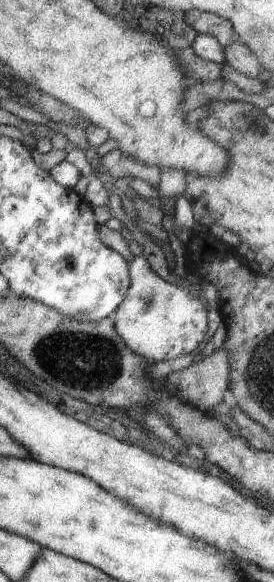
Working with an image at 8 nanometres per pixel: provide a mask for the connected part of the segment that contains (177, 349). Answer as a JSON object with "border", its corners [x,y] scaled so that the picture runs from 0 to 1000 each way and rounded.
{"border":[[[489,440],[474,448],[474,497],[416,538],[416,565],[482,607],[544,622],[628,620],[693,607],[715,608],[759,569],[759,534],[741,514],[723,514],[682,497],[599,483],[533,447],[518,440]]]}

